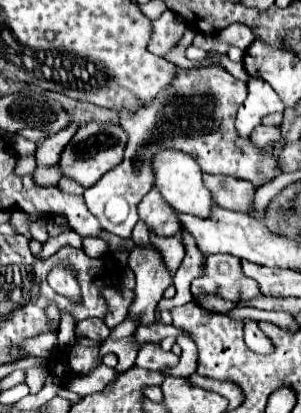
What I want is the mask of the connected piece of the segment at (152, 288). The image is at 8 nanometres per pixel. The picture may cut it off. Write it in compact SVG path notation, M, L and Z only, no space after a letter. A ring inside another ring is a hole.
M135 246L129 254L127 266L135 272L135 298L129 306L127 318L137 318L141 326L149 326L155 320L155 306L163 298L165 288L171 284L171 276L163 258L151 246Z

